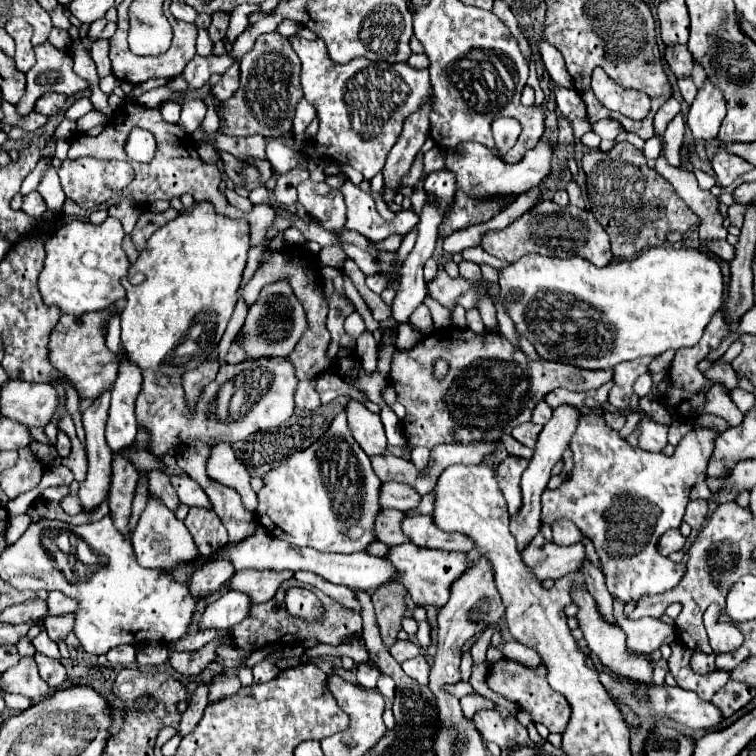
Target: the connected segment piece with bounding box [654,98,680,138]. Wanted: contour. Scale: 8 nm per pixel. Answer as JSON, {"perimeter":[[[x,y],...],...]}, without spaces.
{"perimeter":[[[668,98],[660,110],[656,112],[654,116],[654,130],[656,130],[656,136],[664,136],[664,130],[666,130],[666,124],[680,112],[680,102],[676,98]]]}

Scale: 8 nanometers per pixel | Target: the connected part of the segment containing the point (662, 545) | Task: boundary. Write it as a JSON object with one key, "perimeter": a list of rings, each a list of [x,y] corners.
{"perimeter":[[[674,528],[674,530],[668,530],[668,532],[660,538],[658,550],[660,550],[664,556],[668,556],[668,554],[672,554],[672,552],[682,550],[684,544],[686,544],[686,538],[680,534],[680,530]]]}

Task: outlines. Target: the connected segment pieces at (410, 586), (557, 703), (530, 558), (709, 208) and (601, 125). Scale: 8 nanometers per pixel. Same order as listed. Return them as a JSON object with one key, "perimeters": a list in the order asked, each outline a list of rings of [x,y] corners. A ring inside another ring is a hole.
{"perimeters":[[[[412,542],[392,546],[388,560],[400,572],[400,582],[410,592],[416,606],[436,606],[442,608],[450,598],[450,586],[460,578],[462,572],[468,570],[470,560],[464,552],[448,552],[448,550],[430,550],[414,546]]],[[[502,658],[494,664],[490,664],[486,682],[488,682],[492,692],[514,702],[520,710],[528,712],[532,722],[544,724],[550,732],[558,732],[558,734],[562,734],[566,730],[566,724],[570,718],[570,704],[566,702],[566,698],[562,698],[562,694],[552,690],[552,686],[546,682],[546,666],[540,664],[538,668],[528,668],[520,662]]],[[[538,534],[522,552],[522,562],[526,562],[530,570],[534,570],[540,582],[544,582],[546,578],[558,580],[570,574],[572,570],[578,570],[584,558],[586,554],[580,542],[572,546],[558,546],[558,544],[546,542],[542,534]]],[[[660,156],[654,164],[654,170],[658,170],[658,174],[662,174],[662,178],[666,178],[674,190],[678,192],[678,196],[692,208],[692,212],[700,218],[700,250],[704,254],[710,254],[704,248],[704,242],[708,240],[724,240],[726,238],[726,228],[724,228],[724,218],[720,214],[720,204],[718,198],[712,196],[710,192],[702,190],[694,178],[692,172],[684,172],[680,168],[674,168],[670,164],[666,164],[666,160]]],[[[604,118],[604,120],[596,122],[596,124],[592,124],[592,132],[596,132],[600,138],[606,138],[606,140],[616,140],[616,136],[624,132],[624,128],[622,128],[618,122]]]]}

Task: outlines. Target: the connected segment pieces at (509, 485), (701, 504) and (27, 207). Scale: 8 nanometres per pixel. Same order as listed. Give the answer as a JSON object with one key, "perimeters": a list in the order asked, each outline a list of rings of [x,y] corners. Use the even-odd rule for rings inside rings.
{"perimeters":[[[[508,456],[498,468],[496,468],[496,480],[500,484],[500,490],[508,502],[508,512],[514,514],[522,506],[522,496],[520,496],[520,476],[526,470],[528,460],[526,458],[516,458]]],[[[690,500],[686,514],[684,514],[684,522],[692,528],[692,530],[700,530],[706,522],[708,516],[708,502],[706,500]]],[[[30,192],[28,196],[24,196],[22,200],[22,210],[26,214],[30,214],[32,218],[40,218],[46,212],[46,202],[42,200],[42,196],[38,192]]]]}

